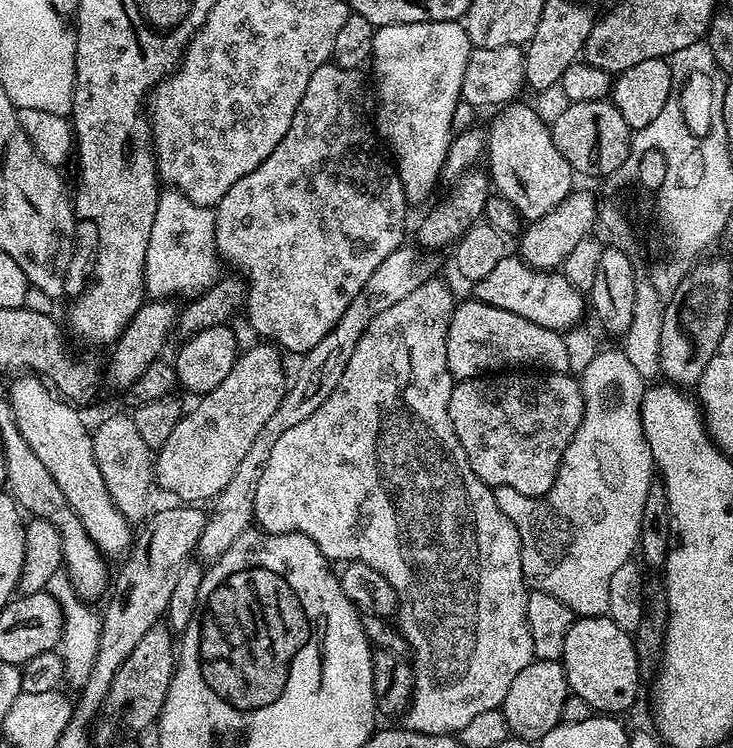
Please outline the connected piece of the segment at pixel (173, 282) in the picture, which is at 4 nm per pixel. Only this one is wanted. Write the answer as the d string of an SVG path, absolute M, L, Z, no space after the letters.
M161 191L154 226L150 230L150 246L146 246L145 293L154 300L176 296L195 298L217 283L216 264L215 211L203 204L190 202L178 191Z

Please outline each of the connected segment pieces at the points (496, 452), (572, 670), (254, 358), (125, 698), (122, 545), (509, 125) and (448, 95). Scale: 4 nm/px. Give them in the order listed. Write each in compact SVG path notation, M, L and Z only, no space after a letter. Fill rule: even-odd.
M508 370L503 374L485 374L474 376L471 380L461 380L453 383L448 413L450 414L450 422L454 426L454 434L458 438L458 442L462 442L462 450L466 450L470 470L474 470L474 474L483 484L487 484L493 490L502 486L510 486L510 490L518 490L518 494L545 496L550 490L550 486L554 486L554 478L560 472L562 454L568 449L584 417L584 395L580 389L579 379L568 372L545 372L541 374L536 370Z
M606 614L573 619L570 630L566 630L566 642L560 655L571 695L584 699L600 714L620 714L616 712L626 711L640 692L640 660L636 657L636 648L632 645L632 640L633 637L626 630L619 628Z
M257 342L253 348L240 352L234 362L234 370L222 378L222 382L212 392L205 392L192 409L181 415L180 421L170 430L170 438L158 449L154 456L154 480L168 492L173 492L180 502L211 501L224 489L226 482L234 478L234 470L242 463L246 450L250 450L258 430L278 410L286 391L284 364L280 361L281 349L271 342Z
M164 622L150 626L114 676L102 709L103 719L120 728L129 728L132 732L140 732L148 727L151 729L159 721L160 711L168 697L177 659L178 648L172 629Z
M20 374L13 380L16 381L7 385L8 400L12 403L18 430L22 430L22 438L26 438L26 443L29 444L30 450L34 450L34 455L42 461L42 466L50 470L54 482L58 482L58 490L62 490L66 502L70 502L70 510L74 510L82 526L86 526L86 534L90 534L94 546L98 546L98 550L104 553L105 557L123 557L134 543L134 528L130 521L120 513L118 506L114 506L110 498L110 490L106 490L106 482L102 482L102 470L98 470L98 462L94 458L92 432L84 425L84 420L80 417L81 409L57 395L41 377L35 374Z
M513 102L505 104L495 113L496 118L492 122L492 129L486 132L486 165L490 173L490 184L493 189L504 199L510 202L510 206L516 208L516 213L525 221L531 222L542 218L544 214L550 214L560 202L574 191L574 173L570 162L558 154L558 146L552 141L551 127L528 104Z
M447 20L446 22L410 22L409 24L382 24L376 28L374 34L374 46L372 47L372 58L370 61L370 69L376 75L376 120L374 116L374 128L378 133L379 139L388 143L387 151L392 151L391 159L394 161L396 176L402 182L404 187L404 197L408 199L409 205L416 206L420 204L436 186L436 179L441 179L444 163L446 162L446 154L450 150L454 139L452 131L452 119L454 118L454 106L462 103L460 91L462 90L462 74L466 74L466 62L472 53L472 43L468 37L468 32L464 28L463 23Z

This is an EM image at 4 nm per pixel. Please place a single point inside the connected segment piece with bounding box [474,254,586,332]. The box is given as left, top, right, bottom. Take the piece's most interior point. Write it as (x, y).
(545, 297)

